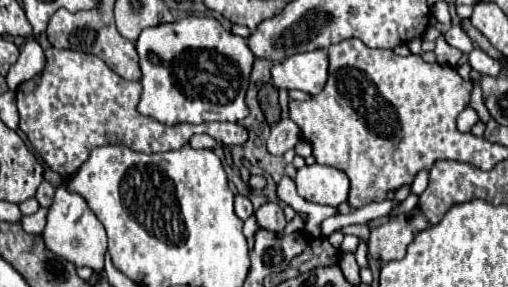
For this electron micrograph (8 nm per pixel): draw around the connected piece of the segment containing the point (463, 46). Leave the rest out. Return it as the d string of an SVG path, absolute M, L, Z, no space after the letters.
M451 26L451 30L445 32L443 36L445 36L445 40L447 40L449 46L453 46L453 48L465 52L465 54L469 54L469 52L475 48L473 42L471 42L471 38L463 32L461 26Z

